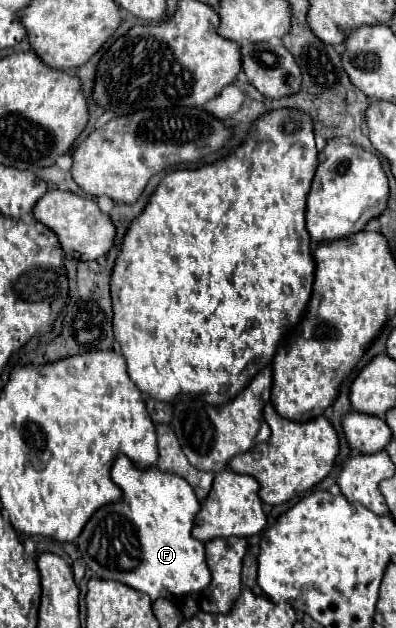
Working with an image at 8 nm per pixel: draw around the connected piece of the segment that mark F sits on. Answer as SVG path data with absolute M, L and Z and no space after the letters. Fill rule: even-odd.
M127 456L115 458L111 478L123 490L123 498L115 504L99 508L77 540L77 548L87 568L91 568L99 578L119 580L135 590L141 590L151 600L167 598L175 602L191 592L203 592L207 584L211 584L211 570L207 566L205 544L191 536L193 520L201 508L201 502L195 498L191 486L187 486L183 478L175 474L165 474L155 466L149 470L139 470L131 460L127 460Z

